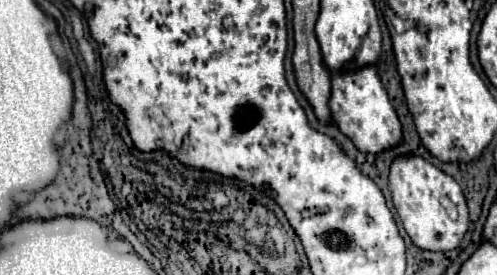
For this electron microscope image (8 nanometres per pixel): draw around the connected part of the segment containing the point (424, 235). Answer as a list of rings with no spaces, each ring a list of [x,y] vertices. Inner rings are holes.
[[[418,156],[396,158],[390,166],[390,192],[394,208],[410,240],[428,252],[450,252],[468,232],[468,208],[458,182]]]

